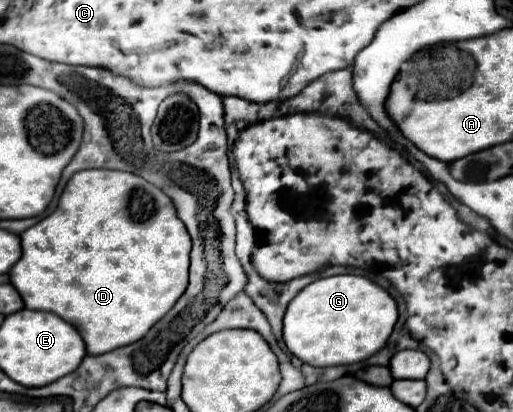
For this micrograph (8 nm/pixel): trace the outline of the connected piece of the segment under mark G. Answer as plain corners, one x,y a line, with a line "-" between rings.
344,274
308,284
288,304
284,316
286,348
310,366
338,366
362,362
384,348
398,320
394,298
376,282

